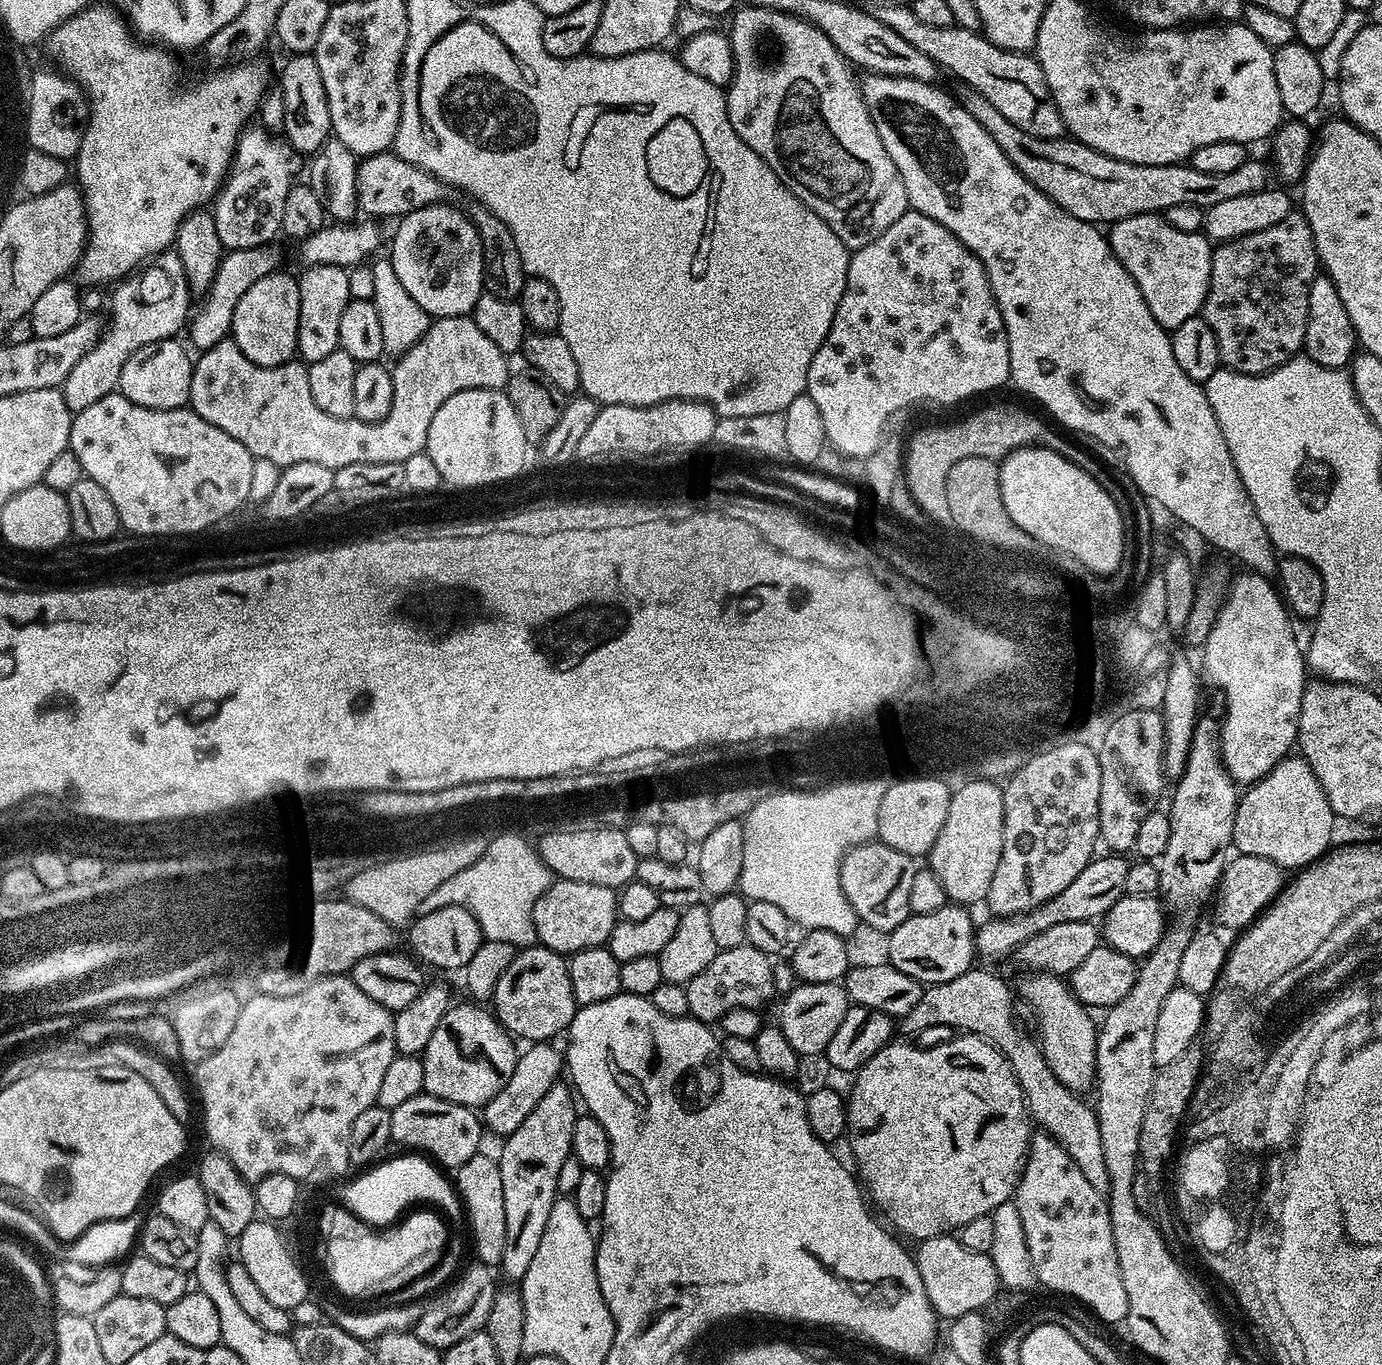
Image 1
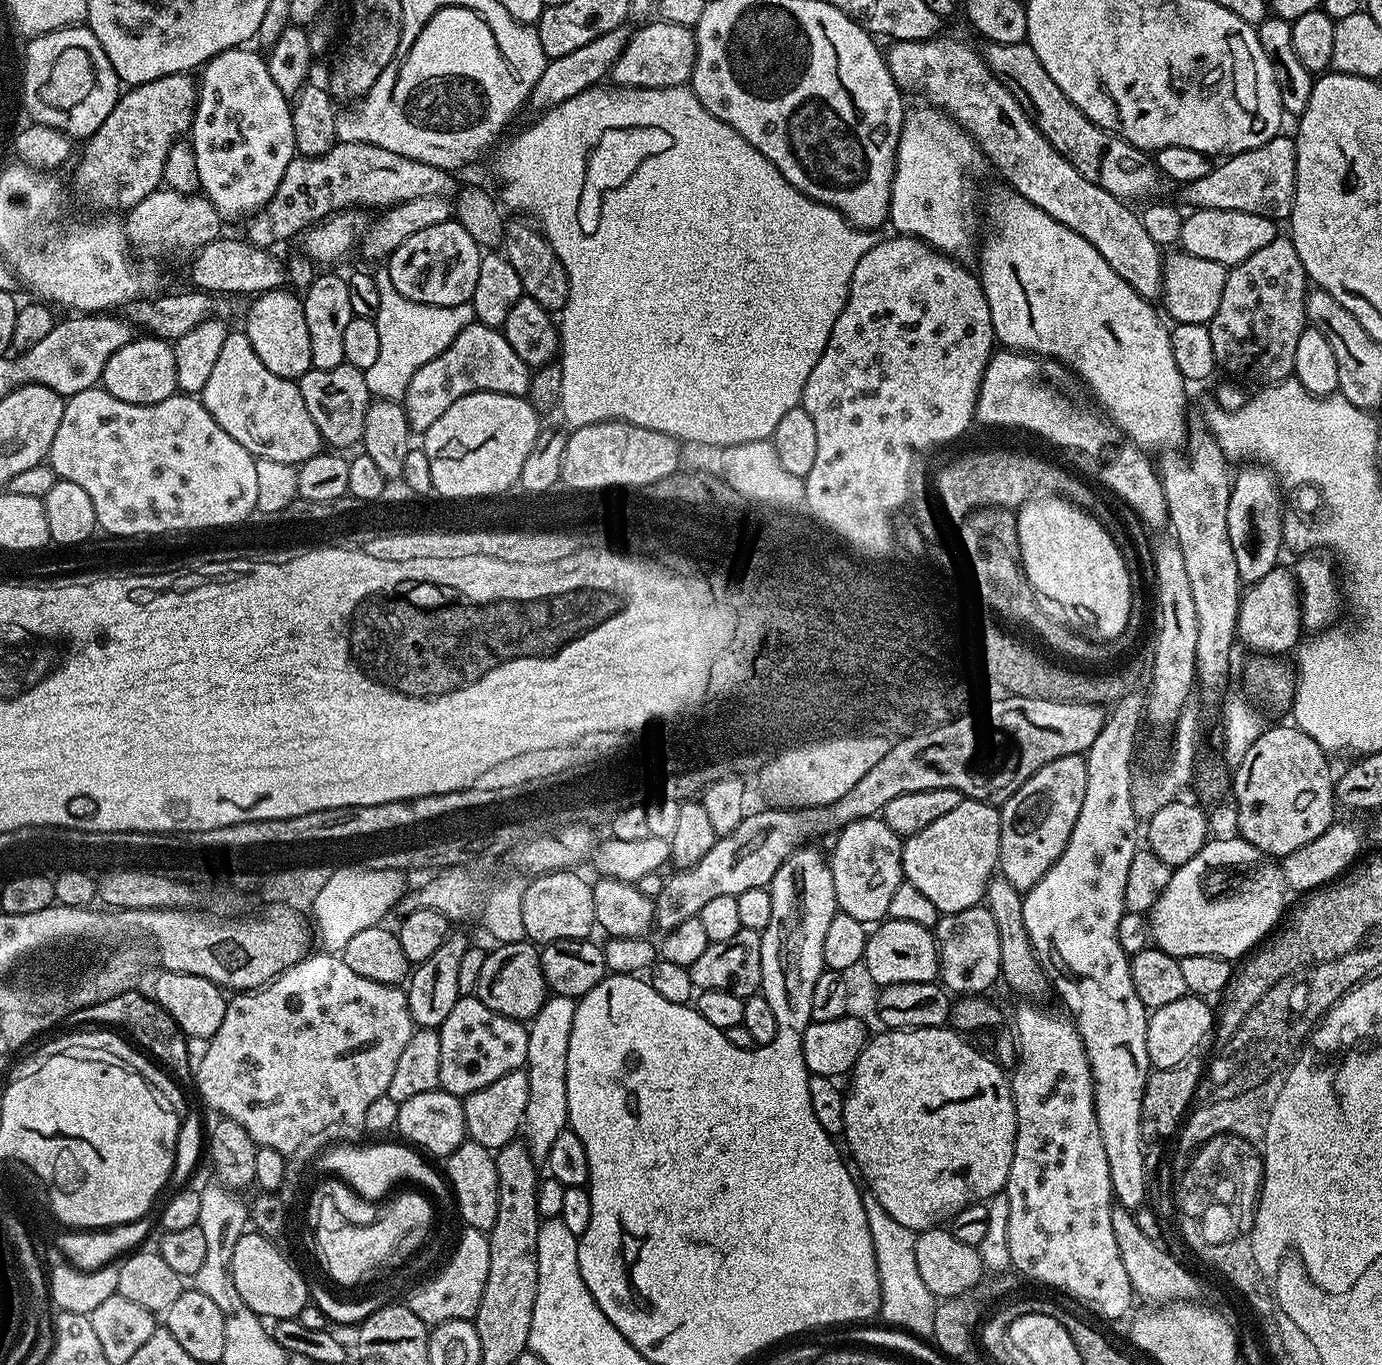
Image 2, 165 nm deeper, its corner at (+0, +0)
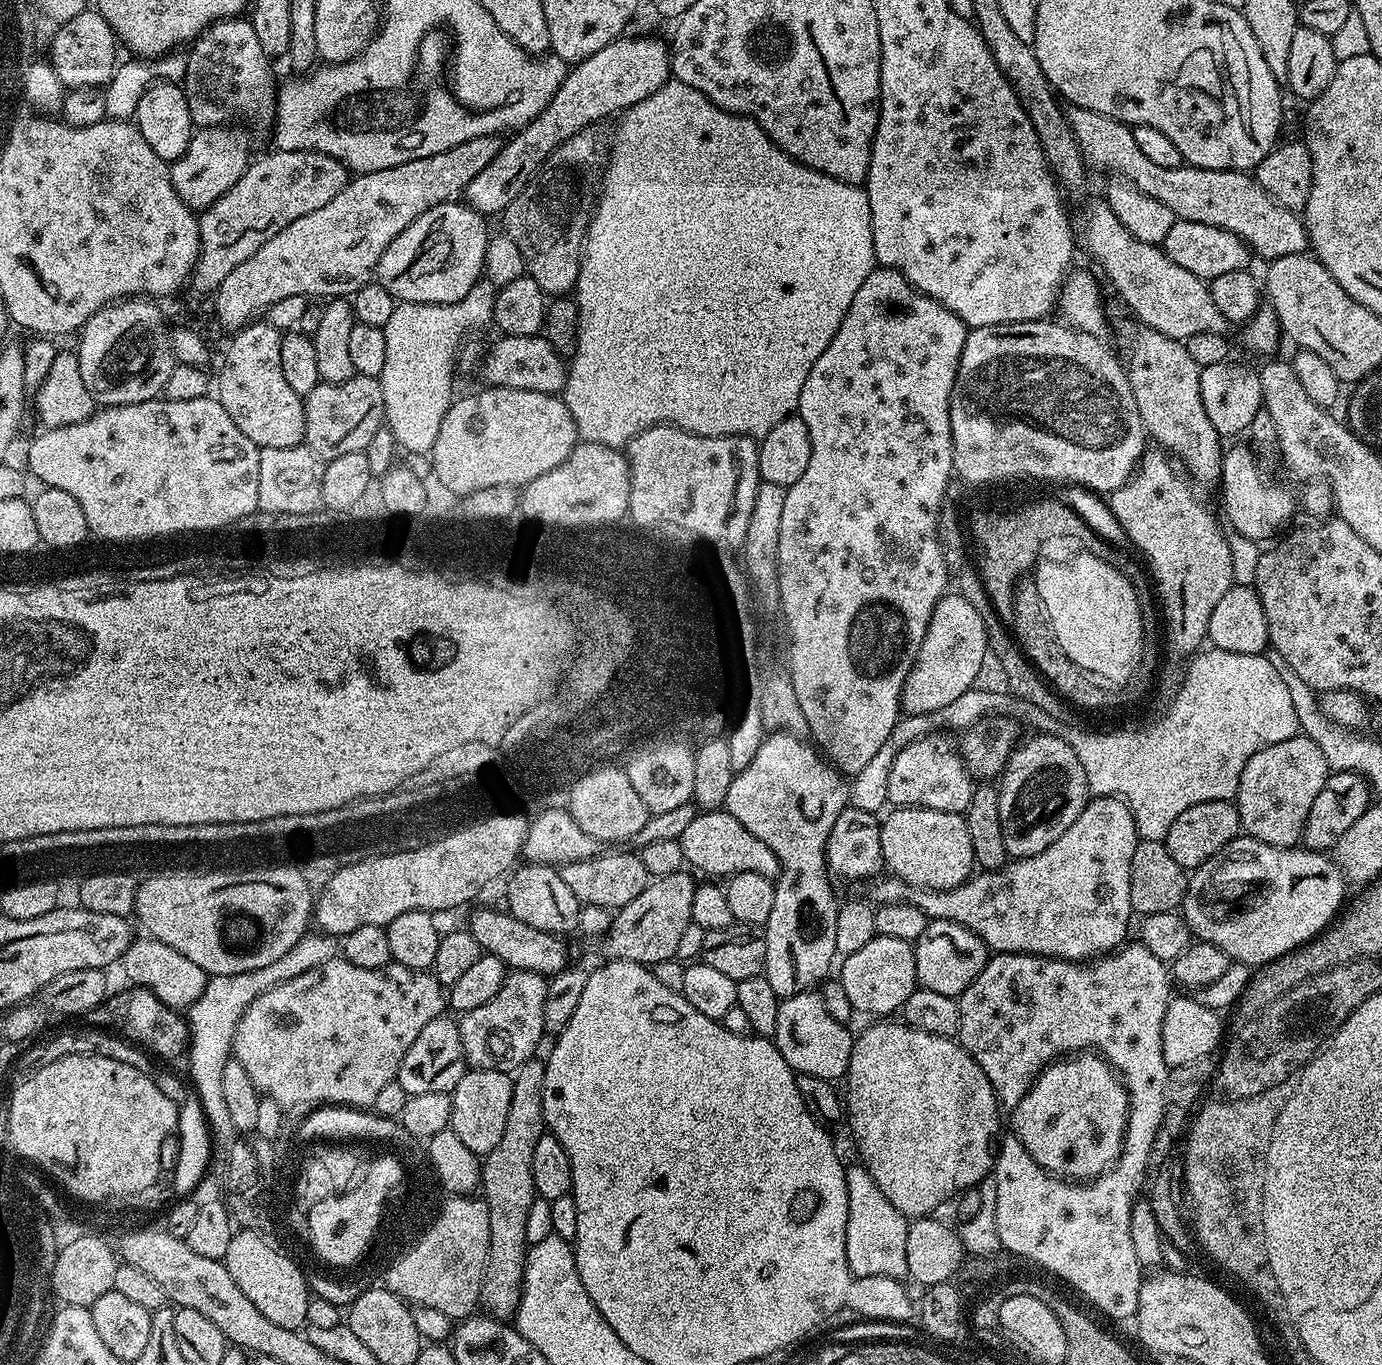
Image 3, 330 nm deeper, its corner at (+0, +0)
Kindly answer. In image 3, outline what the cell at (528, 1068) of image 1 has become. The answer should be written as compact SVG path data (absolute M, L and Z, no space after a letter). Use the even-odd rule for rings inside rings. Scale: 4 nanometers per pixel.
M469 1069L459 1080L458 1086L452 1097L452 1122L451 1129L458 1134L462 1142L469 1147L470 1151L483 1158L488 1155L494 1146L498 1146L498 1141L502 1138L502 1130L506 1130L506 1114L510 1114L510 1094L512 1093L512 1076L507 1072L498 1070Z

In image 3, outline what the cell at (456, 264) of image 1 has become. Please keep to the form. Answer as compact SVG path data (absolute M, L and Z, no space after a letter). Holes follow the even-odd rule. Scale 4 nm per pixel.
M466 202L439 204L422 214L386 250L375 275L397 301L446 304L458 302L481 279L490 229L483 215Z

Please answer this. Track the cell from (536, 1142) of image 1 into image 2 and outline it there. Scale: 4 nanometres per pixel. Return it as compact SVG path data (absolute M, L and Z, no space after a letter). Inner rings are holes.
M549 995L542 1010L527 1025L526 1071L530 1082L530 1098L526 1102L526 1114L522 1136L528 1152L537 1162L547 1161L554 1138L568 1127L566 1110L566 1053L570 1050L570 1029L574 1026L576 1000L571 996Z

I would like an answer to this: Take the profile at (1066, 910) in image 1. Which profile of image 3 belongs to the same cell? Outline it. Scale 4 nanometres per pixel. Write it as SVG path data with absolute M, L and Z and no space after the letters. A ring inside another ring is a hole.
M929 920L926 930L914 942L916 949L916 983L934 994L946 994L958 998L978 978L978 974L987 966L990 949L978 934L966 926L949 920Z

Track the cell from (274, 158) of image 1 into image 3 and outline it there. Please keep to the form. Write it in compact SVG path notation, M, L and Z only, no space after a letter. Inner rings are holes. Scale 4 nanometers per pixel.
M239 16L217 20L197 36L187 57L182 87L188 95L195 127L221 127L238 112L254 116L273 107L276 85L269 64L271 61L249 19Z

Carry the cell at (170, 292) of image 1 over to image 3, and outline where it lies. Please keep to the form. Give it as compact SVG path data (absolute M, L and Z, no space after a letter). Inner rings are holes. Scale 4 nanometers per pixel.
M232 127L200 128L193 131L186 154L171 161L172 185L189 209L203 210L218 202L218 198L222 198L248 168L248 136L242 129Z

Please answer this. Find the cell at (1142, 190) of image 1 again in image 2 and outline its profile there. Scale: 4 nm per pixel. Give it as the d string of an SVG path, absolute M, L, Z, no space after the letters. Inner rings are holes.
M1291 135L1275 136L1262 146L1254 146L1254 150L1239 152L1236 156L1221 159L1206 174L1206 178L1198 178L1198 182L1190 182L1183 189L1188 199L1188 208L1213 208L1214 210L1242 210L1246 214L1262 214L1277 222L1287 221L1294 210L1294 194L1296 193L1296 142Z

